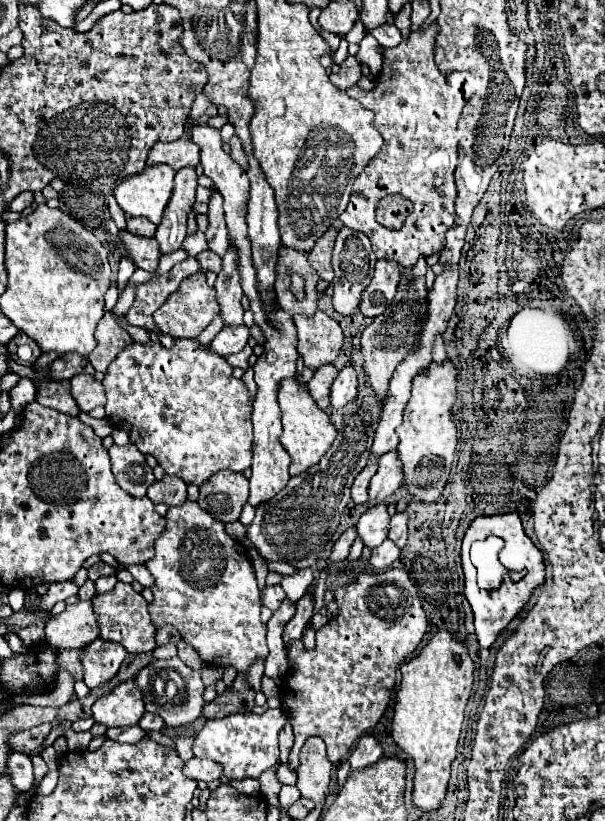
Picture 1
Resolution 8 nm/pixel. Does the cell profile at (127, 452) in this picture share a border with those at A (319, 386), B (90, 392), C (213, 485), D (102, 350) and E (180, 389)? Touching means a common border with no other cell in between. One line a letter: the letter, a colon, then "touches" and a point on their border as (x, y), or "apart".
A: apart
B: apart
C: apart
D: apart
E: touches (137, 448)

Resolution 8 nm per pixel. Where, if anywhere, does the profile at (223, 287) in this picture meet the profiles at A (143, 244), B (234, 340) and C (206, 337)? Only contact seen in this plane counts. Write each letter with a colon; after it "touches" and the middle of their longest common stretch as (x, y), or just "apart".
A: apart
B: touches (234, 324)
C: touches (222, 319)

